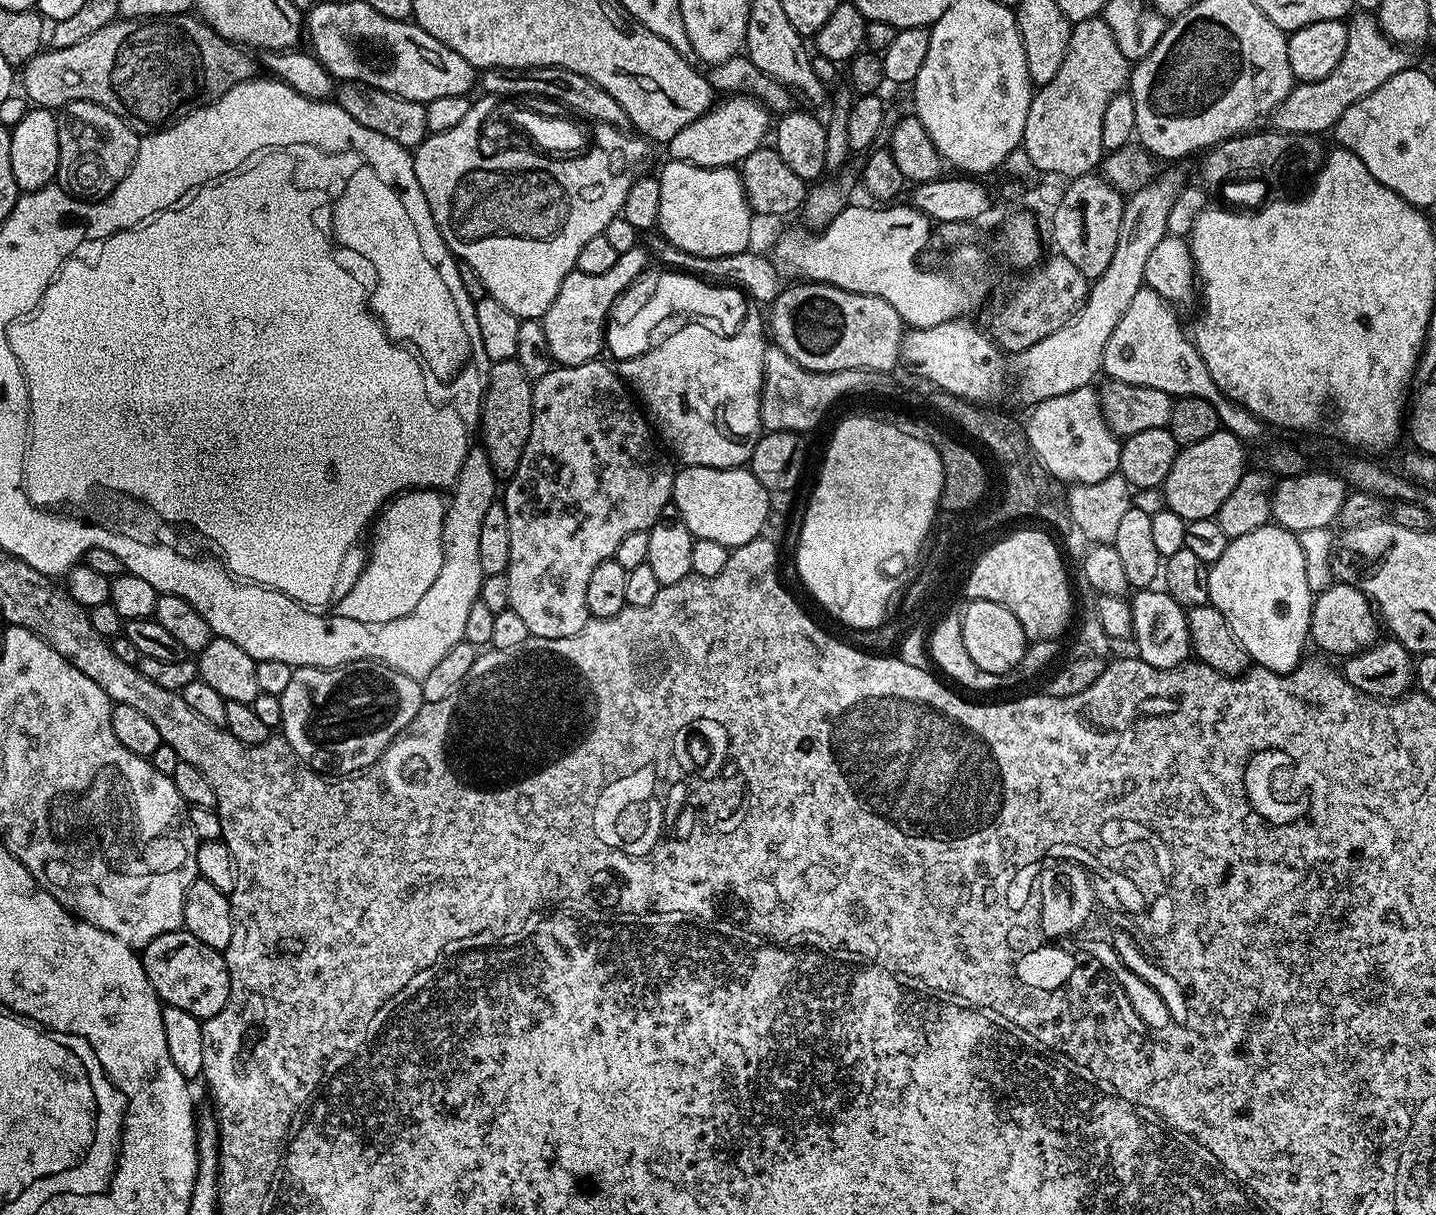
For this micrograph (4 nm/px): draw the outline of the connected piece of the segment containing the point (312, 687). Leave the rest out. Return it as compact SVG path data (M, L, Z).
M374 660L337 668L297 668L279 698L284 741L308 767L337 777L369 768L424 703L419 680Z

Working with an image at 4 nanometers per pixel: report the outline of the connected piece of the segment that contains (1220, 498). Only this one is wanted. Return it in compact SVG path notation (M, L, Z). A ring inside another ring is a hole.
M1223 430L1210 434L1210 438L1206 438L1203 442L1183 445L1176 453L1174 466L1170 466L1170 474L1166 474L1164 479L1163 503L1185 522L1213 519L1222 502L1226 502L1230 490L1238 486L1238 478L1242 478L1246 470L1244 448L1246 448L1245 441Z

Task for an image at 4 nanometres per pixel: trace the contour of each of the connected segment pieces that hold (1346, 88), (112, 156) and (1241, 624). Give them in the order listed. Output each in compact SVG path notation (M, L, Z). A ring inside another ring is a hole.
M1356 14L1347 21L1348 37L1346 50L1342 53L1342 62L1334 66L1334 70L1326 78L1314 83L1299 83L1292 92L1281 102L1270 117L1270 124L1277 132L1293 132L1299 136L1316 136L1327 130L1335 129L1337 122L1346 114L1354 102L1366 98L1386 78L1394 78L1404 68L1409 67L1410 60L1403 47L1393 44L1377 24L1375 15Z
M75 100L59 109L56 117L60 165L56 180L69 196L103 198L111 194L126 178L138 154L141 137L136 129L110 110L94 102Z
M1272 522L1259 527L1258 530L1250 530L1250 534L1242 534L1242 538L1229 540L1226 551L1222 554L1222 558L1218 558L1218 562L1214 562L1208 569L1208 603L1218 610L1218 614L1222 614L1222 618L1226 618L1226 622L1230 626L1234 638L1246 650L1249 661L1251 661L1253 665L1265 668L1266 670L1292 672L1300 665L1301 659L1305 655L1304 643L1308 644L1310 640L1309 632L1311 630L1313 599L1314 593L1307 582L1306 558L1303 556L1297 535L1286 531L1285 528Z

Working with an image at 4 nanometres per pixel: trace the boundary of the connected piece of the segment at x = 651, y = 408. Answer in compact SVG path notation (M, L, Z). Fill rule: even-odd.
M755 302L749 303L746 318L742 322L740 329L737 330L733 336L724 336L721 332L717 332L715 327L709 326L707 323L704 323L705 325L684 324L677 332L670 333L665 340L657 339L651 346L645 347L643 351L634 358L619 361L618 375L620 379L635 393L639 403L642 405L643 411L654 421L654 428L658 433L659 439L663 441L665 445L668 443L669 446L684 459L683 463L685 465L691 466L697 464L698 466L706 466L707 468L738 468L747 465L752 459L754 446L759 442L762 435L762 425L760 422L760 391L764 385L764 353L767 352L770 347L769 341L766 339L766 320L763 315L760 317L760 312L762 312L761 305Z

